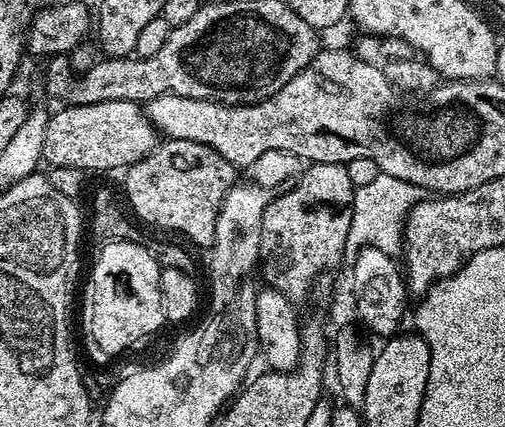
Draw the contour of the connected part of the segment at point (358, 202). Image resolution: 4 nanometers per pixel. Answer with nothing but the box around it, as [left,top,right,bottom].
[345,173,426,262]

